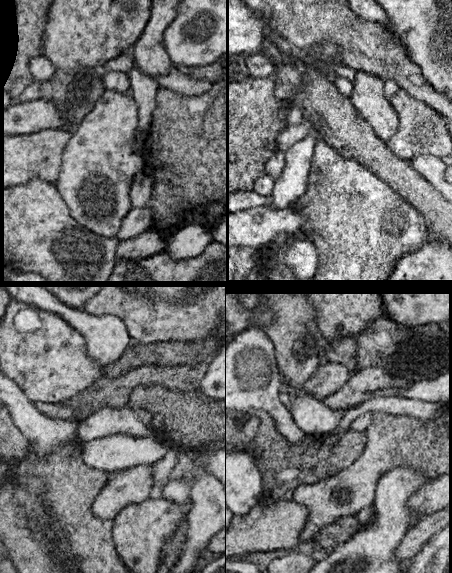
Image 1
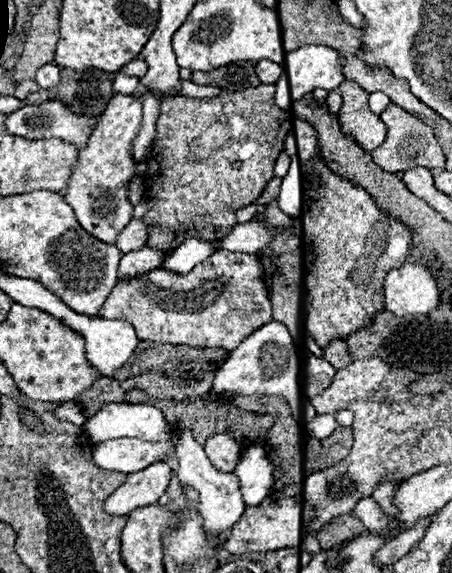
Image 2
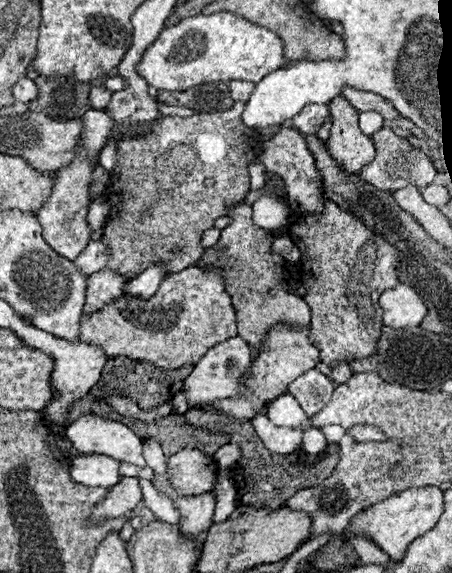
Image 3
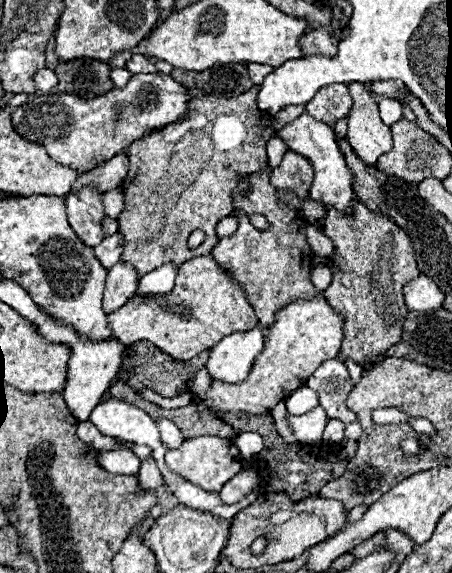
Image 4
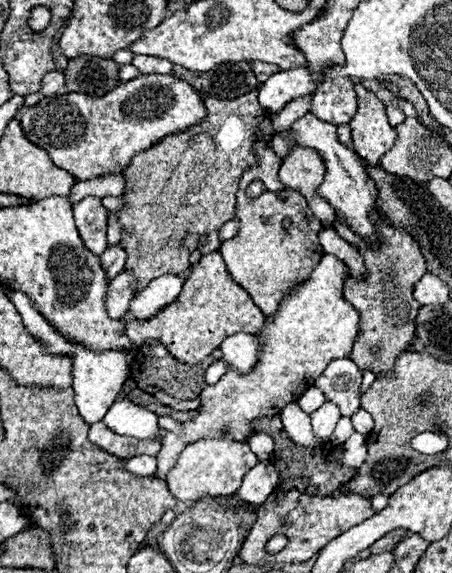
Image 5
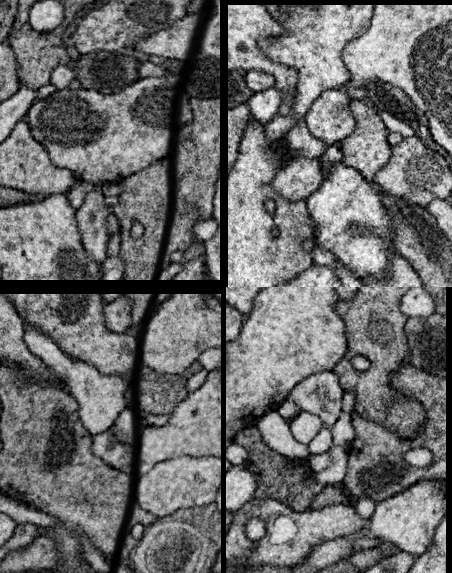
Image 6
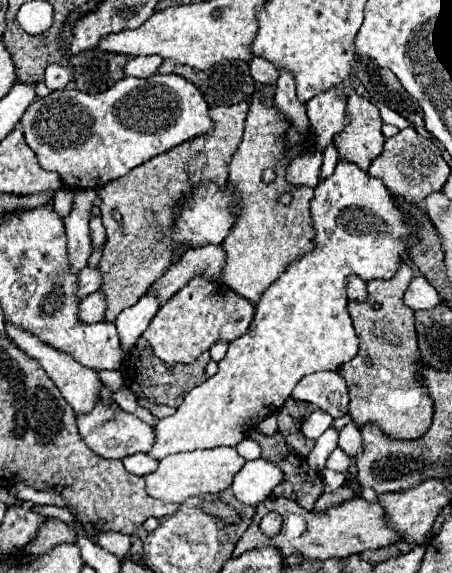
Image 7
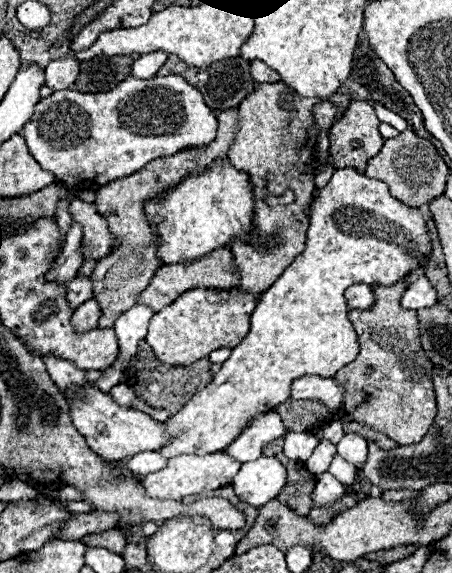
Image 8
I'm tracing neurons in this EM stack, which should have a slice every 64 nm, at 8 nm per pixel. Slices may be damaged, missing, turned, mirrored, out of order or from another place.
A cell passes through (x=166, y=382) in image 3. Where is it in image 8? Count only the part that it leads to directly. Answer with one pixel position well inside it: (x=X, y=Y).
(x=164, y=387)

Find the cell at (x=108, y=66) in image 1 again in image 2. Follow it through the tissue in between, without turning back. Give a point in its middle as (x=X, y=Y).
(x=137, y=69)

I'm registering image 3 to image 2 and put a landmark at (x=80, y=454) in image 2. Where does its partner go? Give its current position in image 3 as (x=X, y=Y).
(x=53, y=466)

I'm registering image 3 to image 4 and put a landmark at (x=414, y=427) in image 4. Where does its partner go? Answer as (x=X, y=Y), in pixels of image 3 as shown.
(x=391, y=447)

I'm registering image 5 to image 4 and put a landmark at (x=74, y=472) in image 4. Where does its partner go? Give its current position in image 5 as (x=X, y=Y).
(x=87, y=474)

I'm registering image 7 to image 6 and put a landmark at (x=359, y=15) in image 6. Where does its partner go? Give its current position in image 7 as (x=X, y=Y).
(x=356, y=5)

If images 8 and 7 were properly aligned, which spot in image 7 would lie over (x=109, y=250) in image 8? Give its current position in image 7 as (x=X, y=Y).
(x=109, y=250)

